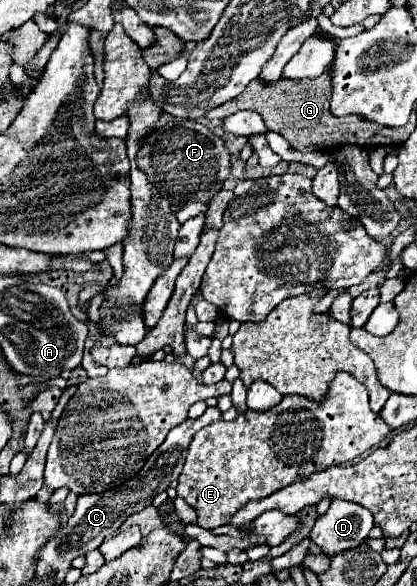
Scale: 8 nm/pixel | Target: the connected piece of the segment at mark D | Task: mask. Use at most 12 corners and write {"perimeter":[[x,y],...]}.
{"perimeter":[[332,499],[310,539],[326,557],[362,545],[366,507]]}

